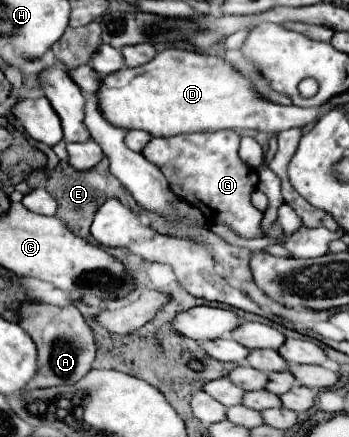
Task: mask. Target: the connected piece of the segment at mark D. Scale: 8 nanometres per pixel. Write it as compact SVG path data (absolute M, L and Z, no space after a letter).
M168 48L162 50L150 64L142 68L124 68L122 72L114 72L110 76L102 76L102 88L98 92L98 100L102 104L102 112L106 112L106 120L118 124L126 130L146 130L152 136L178 136L190 132L216 132L216 130L258 130L268 134L280 134L288 128L302 128L328 112L332 106L324 104L318 108L298 108L298 106L280 106L266 100L256 92L254 84L244 78L228 60L216 58L212 54L192 52Z

